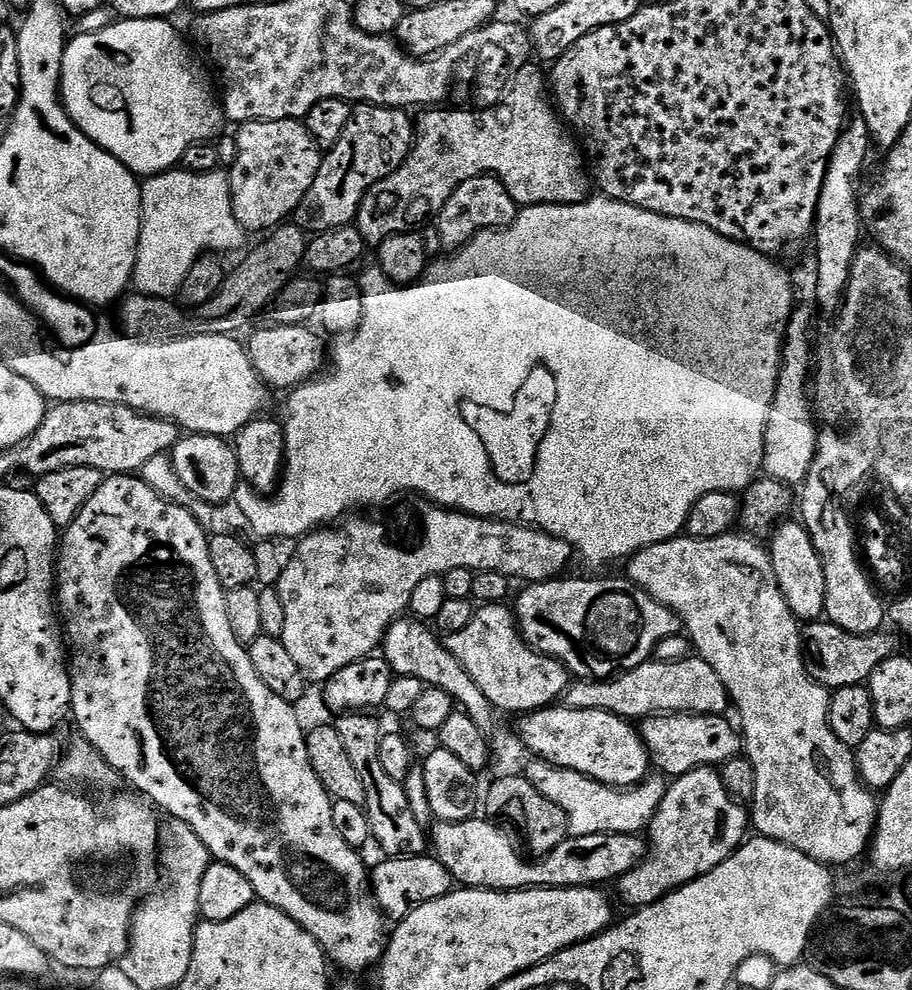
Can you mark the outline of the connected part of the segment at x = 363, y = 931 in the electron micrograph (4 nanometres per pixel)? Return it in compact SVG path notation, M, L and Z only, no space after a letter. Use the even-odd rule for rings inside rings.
M109 475L102 482L102 486L98 486L98 490L94 490L94 498L90 498L90 502L86 502L86 506L74 518L72 525L69 528L63 529L62 539L58 544L56 586L58 589L58 612L62 617L62 628L66 633L67 647L70 649L70 671L72 674L72 706L70 712L74 720L76 716L76 724L80 727L79 735L83 737L83 739L88 740L90 746L94 746L94 750L98 750L98 754L102 754L102 758L112 767L113 773L115 773L119 779L121 776L122 779L129 780L129 782L137 788L133 789L135 789L141 797L151 801L161 813L169 812L174 818L173 821L184 824L190 830L194 830L194 834L198 834L198 838L208 848L209 857L211 857L213 861L221 864L229 864L237 868L242 874L246 874L246 878L250 878L250 886L254 886L257 897L259 897L263 903L274 906L278 910L285 912L292 921L309 932L313 940L319 942L321 948L324 950L324 955L328 957L329 961L331 961L335 967L337 964L338 967L345 968L348 972L364 972L367 968L375 969L377 965L379 965L380 960L383 959L384 952L388 949L390 924L383 910L378 906L376 897L372 895L369 865L364 865L364 860L360 857L363 855L361 855L357 849L351 848L346 842L346 838L342 838L342 834L338 834L338 829L334 826L334 810L332 809L334 800L322 786L318 774L314 774L314 766L310 766L306 728L300 725L300 716L292 709L295 707L293 707L289 701L278 698L278 694L274 694L274 690L270 690L270 686L266 686L266 682L262 682L262 678L258 678L258 670L254 670L254 662L250 658L248 648L240 643L240 639L238 639L235 634L235 628L232 625L230 614L228 613L228 592L222 586L220 575L212 561L212 545L206 528L196 520L196 517L189 508L173 504L160 494L158 490L152 489L139 475Z

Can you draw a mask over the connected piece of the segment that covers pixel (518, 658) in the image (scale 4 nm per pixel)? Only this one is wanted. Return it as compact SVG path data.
M507 603L485 604L464 630L449 632L444 644L462 662L466 674L478 682L478 690L486 694L493 709L515 714L536 712L555 705L570 685L570 673L561 660L544 656L524 639L515 611Z

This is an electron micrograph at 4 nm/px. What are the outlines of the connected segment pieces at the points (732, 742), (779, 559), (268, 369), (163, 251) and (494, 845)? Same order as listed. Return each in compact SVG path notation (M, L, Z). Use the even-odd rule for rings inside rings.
M665 712L647 717L639 725L640 737L648 746L651 763L657 773L668 778L685 776L699 768L719 769L744 752L744 737L727 715L707 716L689 712Z
M785 519L770 536L774 578L778 578L778 586L797 620L807 622L807 620L817 619L816 621L819 621L825 615L827 606L826 570L814 546L812 535L799 519L792 519Z
M272 322L269 325L269 328L258 329L246 340L248 357L252 359L252 365L269 389L277 388L278 391L287 393L317 379L325 371L330 360L330 348L329 345L324 345L325 337L319 331L311 332L312 328L307 323L282 325Z
M173 170L143 181L144 229L134 280L144 295L175 297L199 258L211 252L227 254L243 246L246 230L236 219L234 184L224 176L223 171Z
M480 819L463 820L461 824L440 822L430 832L435 855L450 870L455 883L466 888L487 888L490 892L520 892L524 888L604 886L607 880L616 882L627 872L633 872L648 854L648 844L643 835L635 832L607 832L585 836L569 835L568 839L563 840L549 856L543 857L539 862L520 860L516 844L512 841L513 833L491 819Z

